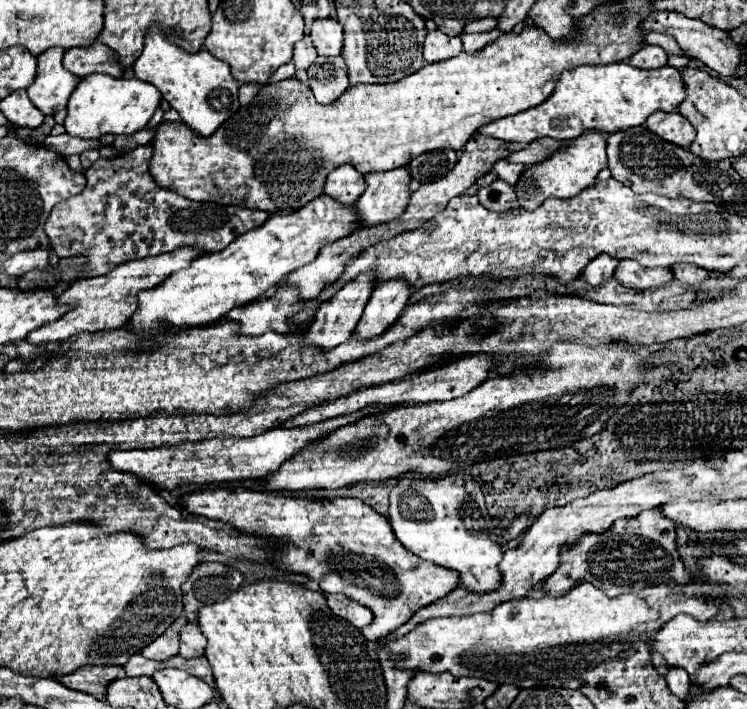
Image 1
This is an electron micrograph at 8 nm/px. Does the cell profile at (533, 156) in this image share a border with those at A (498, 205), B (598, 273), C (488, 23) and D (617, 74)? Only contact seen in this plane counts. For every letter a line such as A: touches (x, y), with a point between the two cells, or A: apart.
A: apart
B: apart
C: apart
D: touches (543, 137)

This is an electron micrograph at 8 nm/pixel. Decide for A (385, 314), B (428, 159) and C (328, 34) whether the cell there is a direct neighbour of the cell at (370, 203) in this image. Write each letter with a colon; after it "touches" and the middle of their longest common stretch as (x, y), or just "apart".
A: apart
B: touches (409, 172)
C: apart

